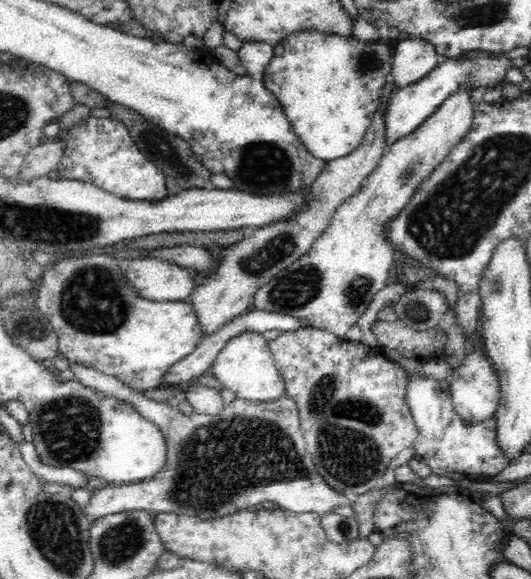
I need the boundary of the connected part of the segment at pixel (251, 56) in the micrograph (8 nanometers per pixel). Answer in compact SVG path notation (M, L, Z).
M246 41L236 51L241 64L246 68L248 76L261 80L275 55L274 46L261 41Z

